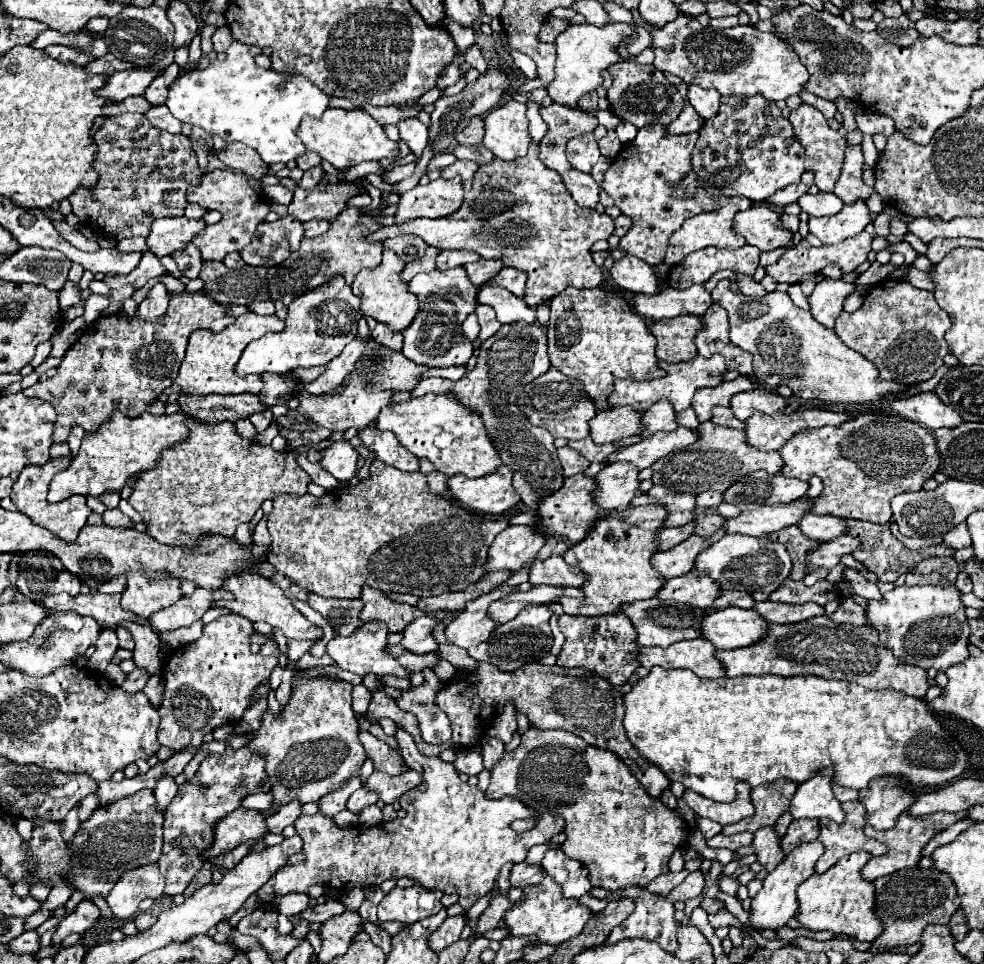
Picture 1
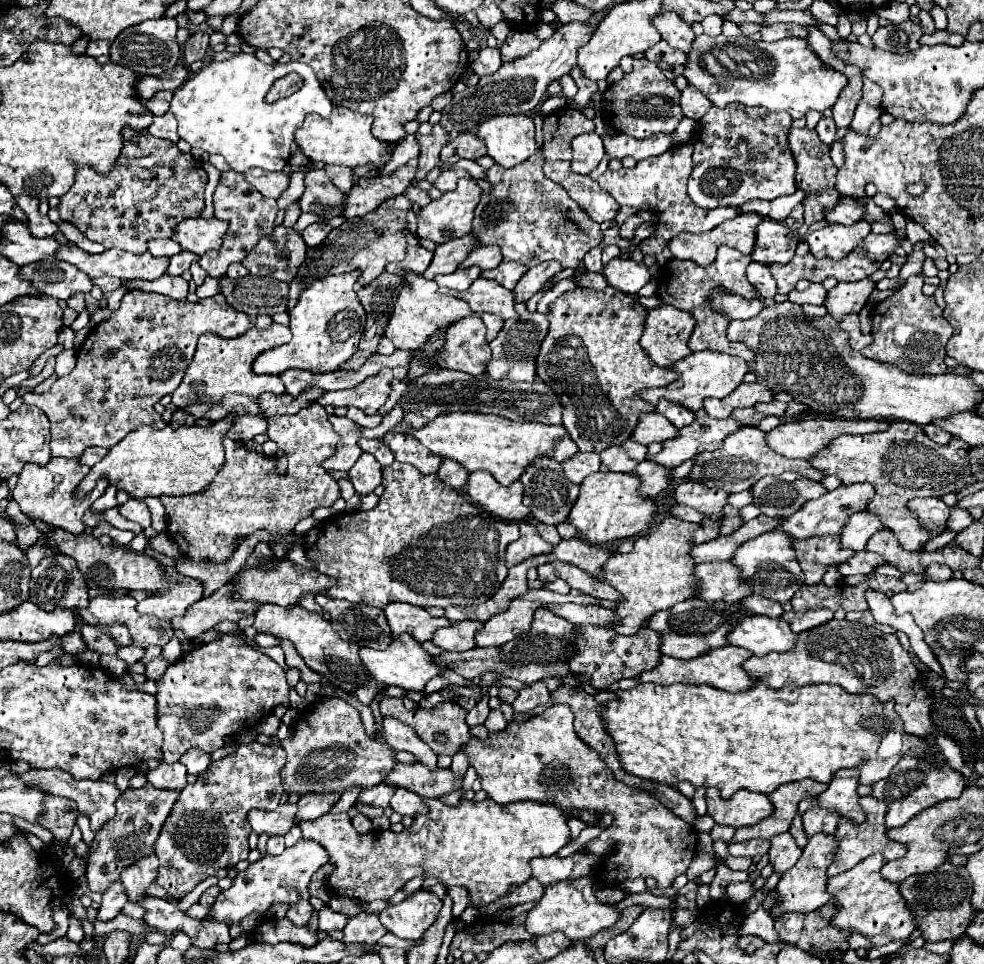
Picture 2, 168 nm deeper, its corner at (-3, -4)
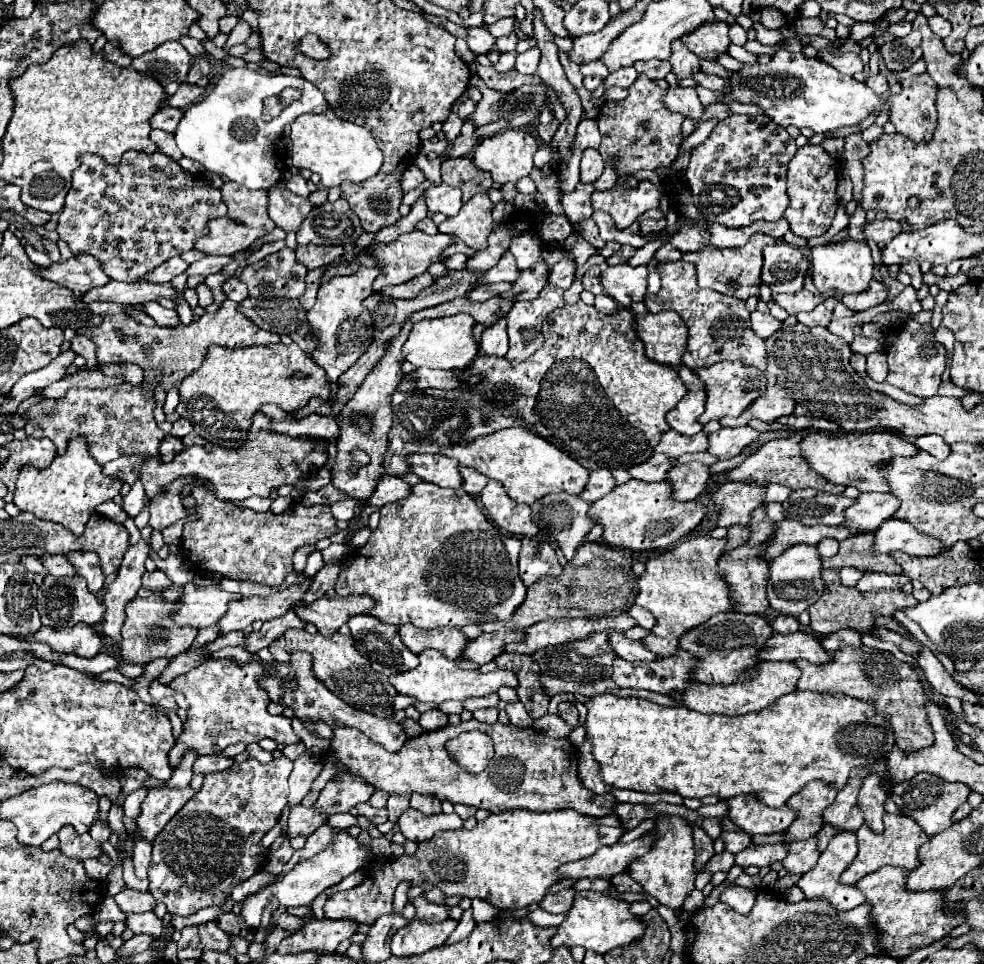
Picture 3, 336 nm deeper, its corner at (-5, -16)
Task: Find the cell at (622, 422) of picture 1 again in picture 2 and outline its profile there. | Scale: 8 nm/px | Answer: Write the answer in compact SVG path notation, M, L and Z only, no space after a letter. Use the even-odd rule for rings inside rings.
M643 412L639 416L637 428L633 432L633 442L639 444L651 444L651 442L663 442L667 438L675 438L677 436L677 428L673 428L673 424L661 416L659 412Z

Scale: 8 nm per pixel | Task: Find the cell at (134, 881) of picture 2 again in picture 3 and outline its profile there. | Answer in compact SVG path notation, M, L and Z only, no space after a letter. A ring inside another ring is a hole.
M135 836L135 848L131 858L133 858L137 878L147 878L147 868L151 862L151 842L143 840L141 836Z

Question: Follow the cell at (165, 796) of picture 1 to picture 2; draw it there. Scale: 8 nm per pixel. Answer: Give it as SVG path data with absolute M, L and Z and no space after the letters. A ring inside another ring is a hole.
M161 762L159 768L147 772L149 784L161 790L183 790L187 784L185 776L187 776L187 768L181 762L175 762L175 764Z

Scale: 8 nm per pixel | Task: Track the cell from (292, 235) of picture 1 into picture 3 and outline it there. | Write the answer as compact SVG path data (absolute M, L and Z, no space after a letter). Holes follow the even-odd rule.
M283 248L247 266L239 278L247 284L251 298L299 298L305 292L305 274L307 268L295 260L295 252L291 248Z

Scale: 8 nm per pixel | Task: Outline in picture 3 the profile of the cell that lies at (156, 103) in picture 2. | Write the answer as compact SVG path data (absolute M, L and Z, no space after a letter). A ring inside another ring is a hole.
M165 106L151 118L151 128L159 128L159 130L165 130L165 132L175 132L181 118L183 118L183 110Z

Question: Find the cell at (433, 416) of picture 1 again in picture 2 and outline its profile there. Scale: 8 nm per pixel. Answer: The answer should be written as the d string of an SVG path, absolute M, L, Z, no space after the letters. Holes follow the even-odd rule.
M451 412L447 416L435 416L423 428L409 428L409 434L427 446L435 456L455 460L467 472L487 470L493 478L509 486L523 474L525 466L537 456L553 456L555 460L571 458L577 452L575 442L563 426L545 426L539 422L513 422L501 416L485 416L477 412Z

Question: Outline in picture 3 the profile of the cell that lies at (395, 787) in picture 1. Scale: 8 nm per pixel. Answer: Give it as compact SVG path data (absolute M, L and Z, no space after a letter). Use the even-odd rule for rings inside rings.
M409 808L407 812L403 812L403 816L399 818L399 828L401 834L411 840L411 842L425 842L431 840L431 836L435 836L435 832L441 830L459 830L463 828L461 818L453 812L453 814L437 814L437 816L425 816L413 808Z

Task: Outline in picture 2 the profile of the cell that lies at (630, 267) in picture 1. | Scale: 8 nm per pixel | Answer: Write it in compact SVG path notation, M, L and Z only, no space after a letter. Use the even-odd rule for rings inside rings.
M613 258L605 268L603 268L603 276L607 278L607 282L625 292L635 296L649 280L649 268L645 264L637 264L635 260L629 258Z

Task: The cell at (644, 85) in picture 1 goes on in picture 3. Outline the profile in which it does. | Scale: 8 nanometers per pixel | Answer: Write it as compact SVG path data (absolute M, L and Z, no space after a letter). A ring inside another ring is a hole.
M639 74L637 82L629 88L629 96L625 100L605 102L599 108L597 124L603 136L599 152L605 158L605 162L613 160L615 168L619 168L619 176L629 176L643 168L647 170L669 168L673 160L679 156L683 142L681 122L685 116L669 112L661 102L663 96L665 96L663 88L659 88L645 74Z

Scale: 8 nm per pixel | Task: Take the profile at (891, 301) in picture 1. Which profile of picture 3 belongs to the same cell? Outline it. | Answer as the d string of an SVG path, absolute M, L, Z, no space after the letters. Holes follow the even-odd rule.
M907 320L897 330L895 344L887 348L887 360L889 360L889 376L887 376L889 384L921 398L937 394L941 374L945 370L945 346L933 340L933 330L929 324L917 324L913 320Z

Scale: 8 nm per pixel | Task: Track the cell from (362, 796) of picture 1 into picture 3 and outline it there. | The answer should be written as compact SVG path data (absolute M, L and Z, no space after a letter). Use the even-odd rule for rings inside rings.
M393 794L387 802L387 810L389 810L389 820L397 822L399 816L409 808L409 798L411 796L403 796L403 794Z

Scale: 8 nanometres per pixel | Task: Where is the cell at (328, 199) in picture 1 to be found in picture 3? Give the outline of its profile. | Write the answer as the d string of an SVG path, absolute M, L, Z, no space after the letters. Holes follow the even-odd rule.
M417 166L407 168L407 172L403 174L403 180L401 180L401 184L403 184L403 192L409 192L409 190L417 188L423 180L425 180L425 174L423 174Z

